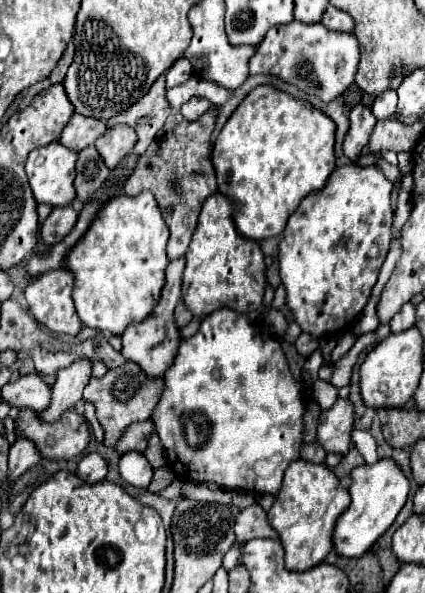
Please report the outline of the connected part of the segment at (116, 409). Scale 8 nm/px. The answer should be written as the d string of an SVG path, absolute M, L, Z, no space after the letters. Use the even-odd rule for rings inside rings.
M126 363L122 367L116 367L116 369L110 369L104 377L96 379L92 377L90 383L86 385L84 389L84 401L92 403L96 407L96 417L100 421L100 425L104 427L106 431L106 437L104 437L104 445L106 447L114 447L116 441L120 439L122 431L134 423L134 421L146 421L150 419L160 395L162 395L162 389L164 389L164 381L162 379L148 379L140 369L138 365L134 363Z

